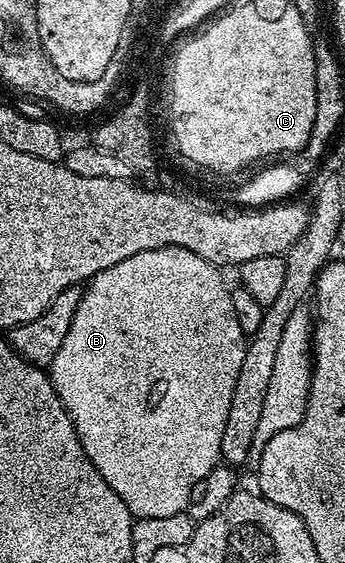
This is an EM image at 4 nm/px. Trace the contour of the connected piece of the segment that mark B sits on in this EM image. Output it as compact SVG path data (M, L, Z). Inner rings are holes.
M175 245L157 247L149 251L141 251L139 256L121 259L121 263L113 263L105 271L91 278L84 288L83 298L73 315L73 323L69 327L69 335L65 335L65 343L53 355L49 366L49 376L67 414L73 419L73 427L77 431L77 439L81 439L81 447L85 455L97 467L101 479L121 495L121 503L129 507L132 518L148 517L161 519L164 515L177 515L186 510L191 502L191 488L209 471L220 464L219 448L221 447L221 431L225 431L225 419L229 415L229 399L233 399L233 383L237 383L237 371L241 371L241 359L245 359L248 338L243 335L237 323L236 312L230 298L231 289L225 282L219 281L220 266L195 257L193 251L178 249Z

